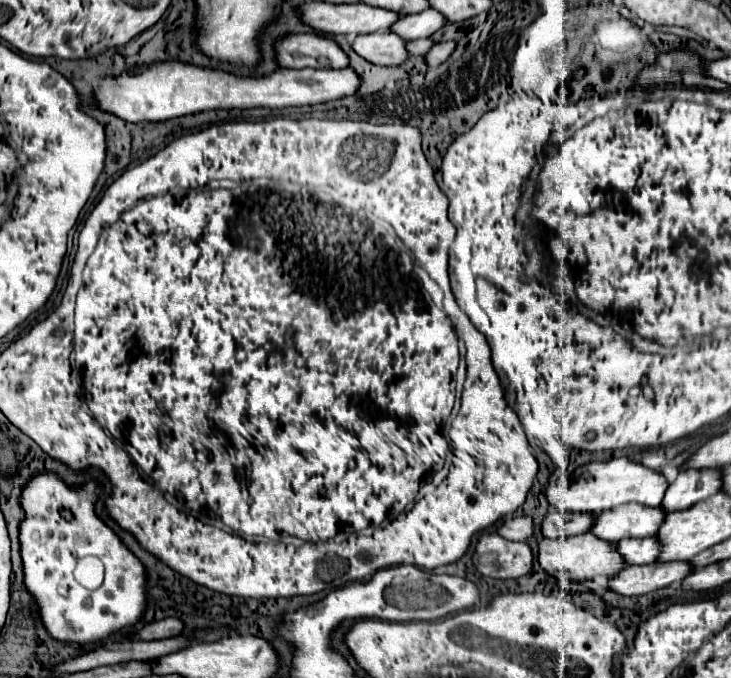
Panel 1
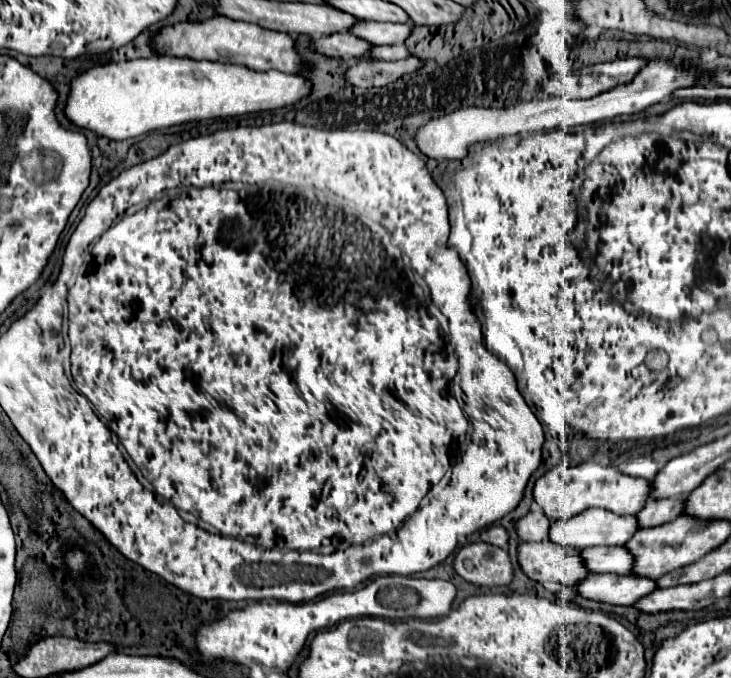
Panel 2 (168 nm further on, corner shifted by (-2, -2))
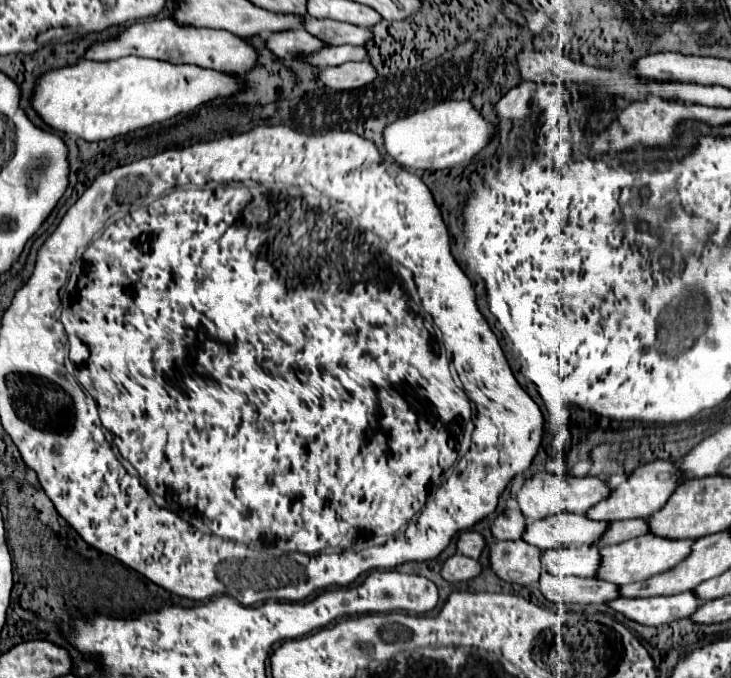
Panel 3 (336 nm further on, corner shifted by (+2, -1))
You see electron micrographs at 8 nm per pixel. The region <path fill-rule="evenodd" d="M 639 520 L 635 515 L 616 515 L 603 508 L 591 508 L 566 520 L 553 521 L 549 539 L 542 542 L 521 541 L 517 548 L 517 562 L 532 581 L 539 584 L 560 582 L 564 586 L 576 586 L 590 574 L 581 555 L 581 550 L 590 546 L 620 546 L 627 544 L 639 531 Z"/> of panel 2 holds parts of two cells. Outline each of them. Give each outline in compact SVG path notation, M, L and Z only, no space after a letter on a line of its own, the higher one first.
M591 508L572 518L553 521L549 531L549 540L564 548L579 548L580 550L590 548L590 546L620 546L620 544L627 544L639 528L639 520L635 515L620 516L603 508Z
M521 541L517 548L517 562L532 581L539 584L560 582L576 586L590 574L579 548L564 548L554 541Z

